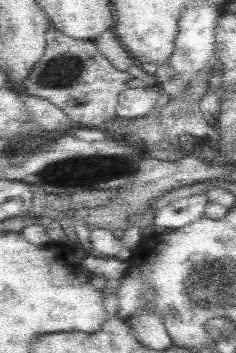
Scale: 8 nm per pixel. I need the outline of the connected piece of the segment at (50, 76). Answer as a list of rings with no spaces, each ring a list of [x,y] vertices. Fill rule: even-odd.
[[[50,25],[46,33],[46,44],[44,56],[23,81],[22,88],[31,96],[49,100],[71,121],[85,124],[85,128],[103,128],[116,120],[119,94],[125,88],[147,86],[127,71],[114,68],[111,62],[98,52],[94,39],[74,39],[58,32]]]

